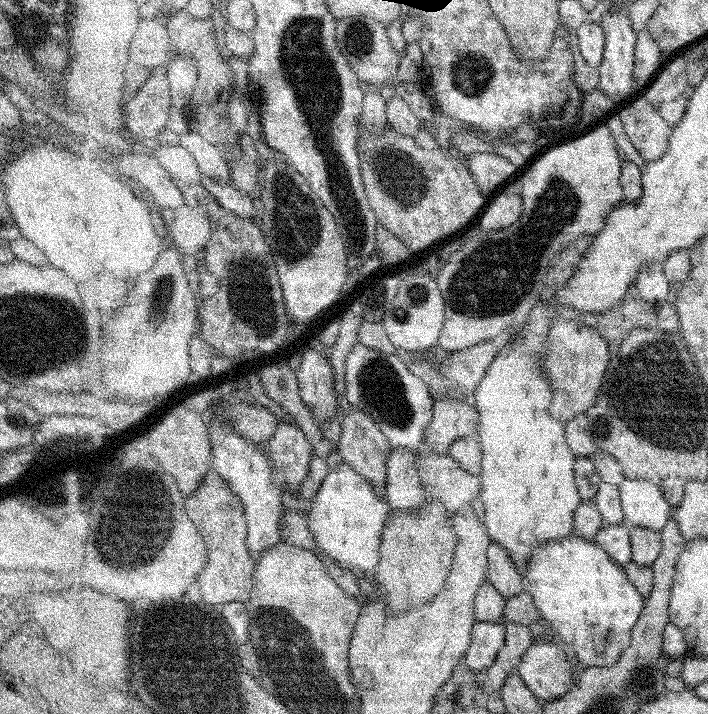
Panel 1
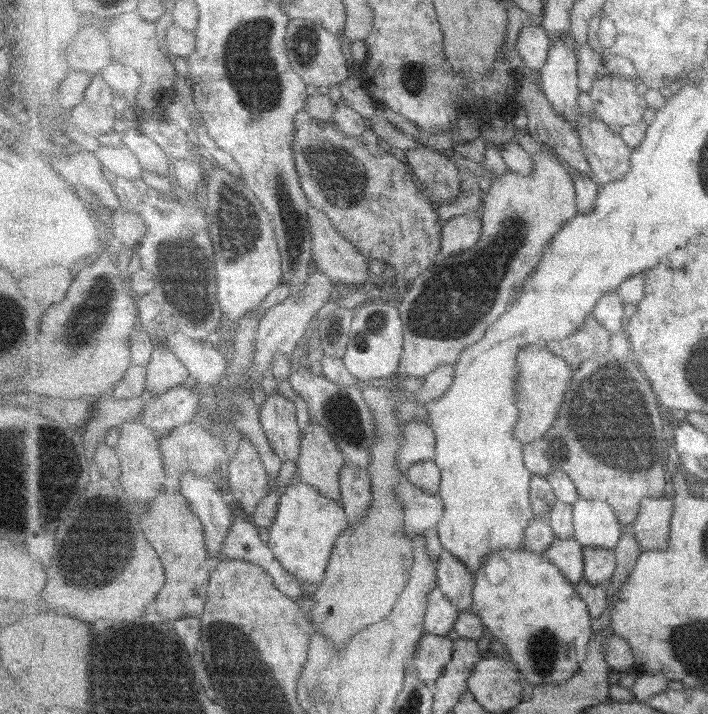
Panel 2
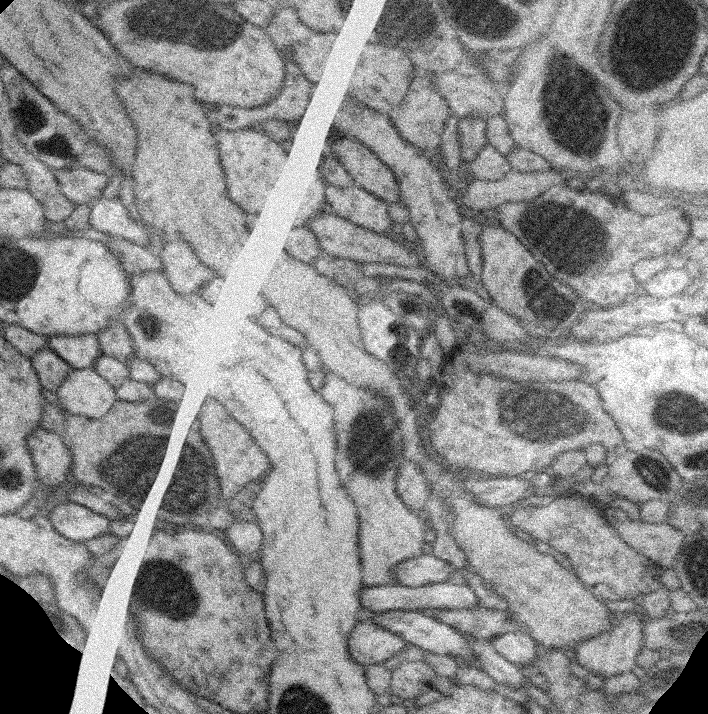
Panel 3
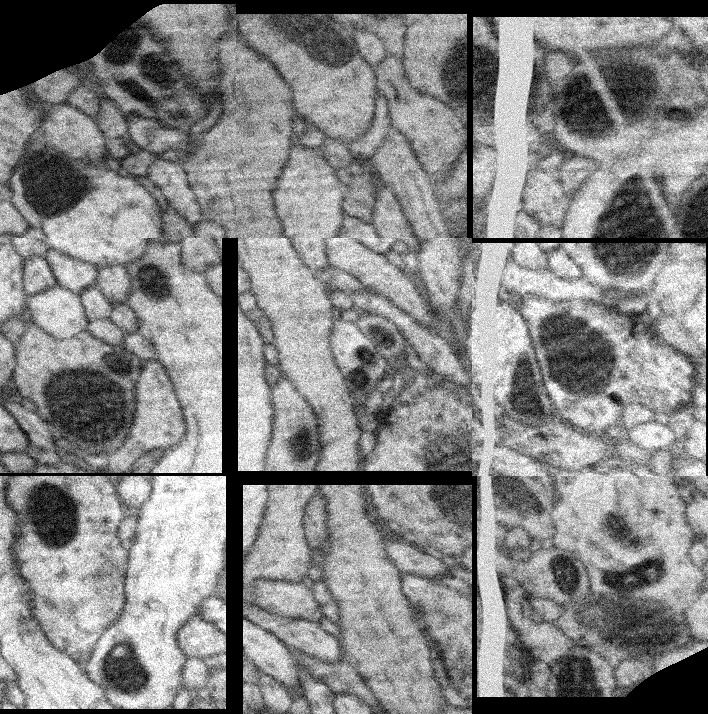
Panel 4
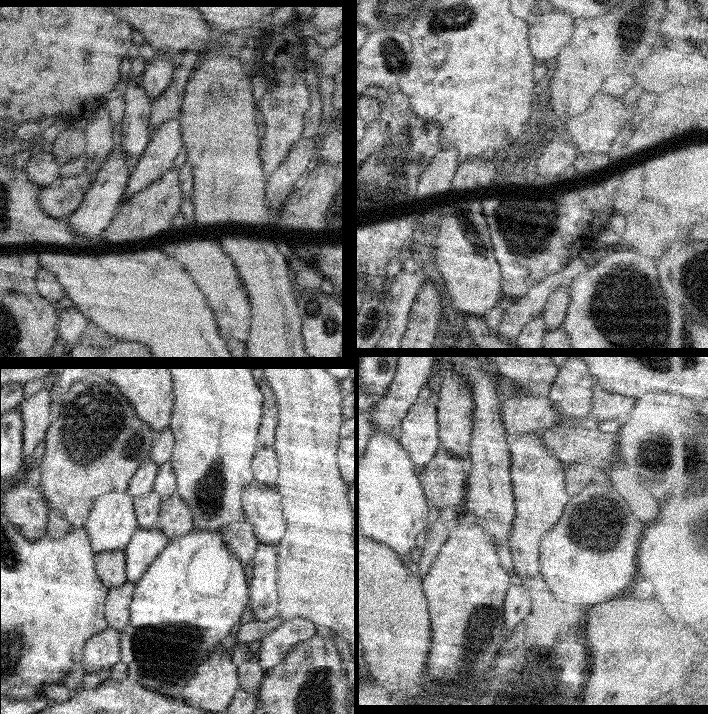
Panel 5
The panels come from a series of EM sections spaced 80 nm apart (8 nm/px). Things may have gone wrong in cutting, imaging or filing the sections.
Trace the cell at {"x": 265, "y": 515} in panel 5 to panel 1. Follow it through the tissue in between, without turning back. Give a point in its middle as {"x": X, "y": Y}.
{"x": 445, "y": 480}

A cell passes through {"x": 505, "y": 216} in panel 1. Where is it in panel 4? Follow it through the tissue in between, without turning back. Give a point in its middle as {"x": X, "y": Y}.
{"x": 315, "y": 534}

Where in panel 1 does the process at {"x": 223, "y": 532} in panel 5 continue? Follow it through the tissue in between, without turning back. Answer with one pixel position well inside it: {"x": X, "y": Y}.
{"x": 504, "y": 574}

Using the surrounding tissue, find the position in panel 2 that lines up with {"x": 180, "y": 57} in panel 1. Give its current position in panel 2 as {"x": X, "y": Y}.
{"x": 124, "y": 60}

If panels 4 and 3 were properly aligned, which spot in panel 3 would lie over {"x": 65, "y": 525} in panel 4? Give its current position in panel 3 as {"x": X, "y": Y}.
{"x": 191, "y": 595}

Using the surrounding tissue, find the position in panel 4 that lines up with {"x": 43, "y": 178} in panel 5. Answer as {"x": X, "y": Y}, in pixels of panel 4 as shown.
{"x": 184, "y": 665}

